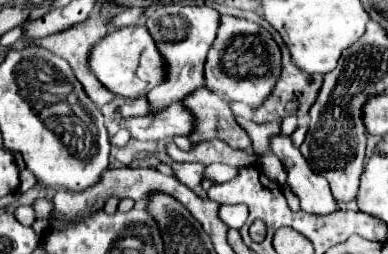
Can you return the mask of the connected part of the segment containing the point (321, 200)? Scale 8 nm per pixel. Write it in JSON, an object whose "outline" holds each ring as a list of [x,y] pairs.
{"outline":[[[273,134],[269,138],[271,152],[281,160],[287,172],[287,186],[301,200],[301,210],[309,214],[331,214],[337,210],[337,202],[329,192],[329,184],[319,174],[313,174],[299,148],[293,146],[285,134]]]}

